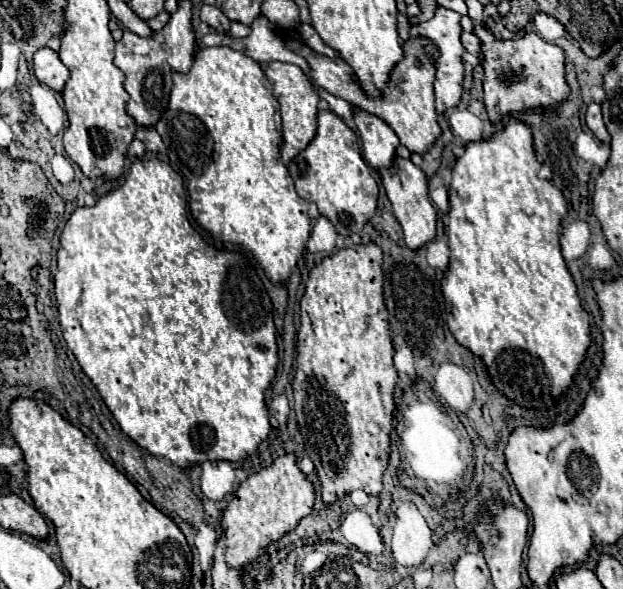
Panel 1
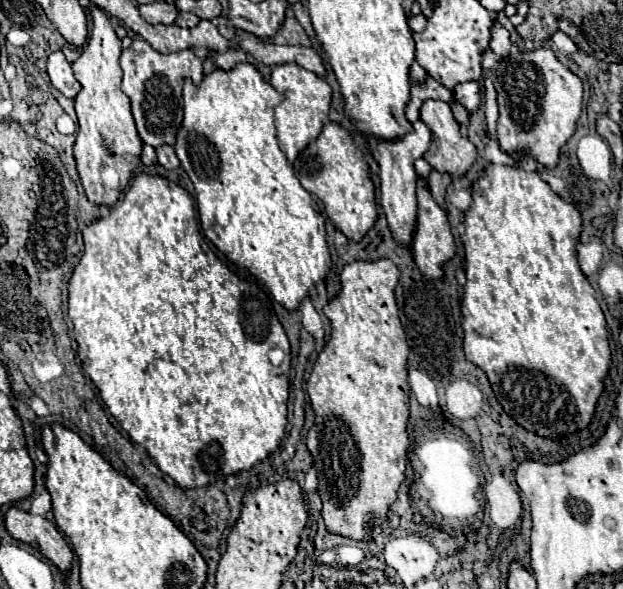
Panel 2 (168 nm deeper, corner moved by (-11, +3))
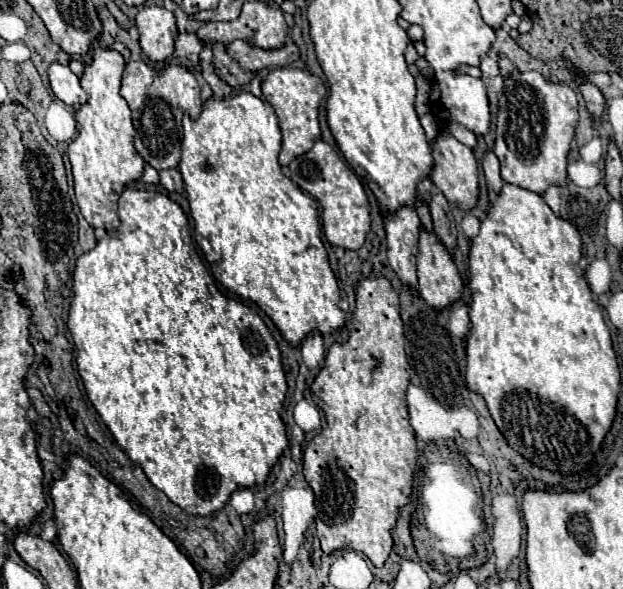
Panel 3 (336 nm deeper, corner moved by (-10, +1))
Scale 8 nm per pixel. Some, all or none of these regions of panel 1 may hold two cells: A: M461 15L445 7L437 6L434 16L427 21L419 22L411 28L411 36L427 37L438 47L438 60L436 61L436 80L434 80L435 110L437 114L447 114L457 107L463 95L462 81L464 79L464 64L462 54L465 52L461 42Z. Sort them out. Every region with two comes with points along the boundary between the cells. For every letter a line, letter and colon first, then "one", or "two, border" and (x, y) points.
A: one

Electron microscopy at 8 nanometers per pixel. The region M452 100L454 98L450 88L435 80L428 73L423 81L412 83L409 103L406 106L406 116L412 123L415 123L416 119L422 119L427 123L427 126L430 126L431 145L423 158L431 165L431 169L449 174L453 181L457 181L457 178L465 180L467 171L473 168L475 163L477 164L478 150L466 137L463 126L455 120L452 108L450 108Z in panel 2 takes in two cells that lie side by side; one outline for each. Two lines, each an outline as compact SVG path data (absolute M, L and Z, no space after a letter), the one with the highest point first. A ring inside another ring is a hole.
M429 73L426 74L423 81L412 83L409 103L406 106L407 119L412 123L420 119L420 108L426 100L451 103L454 98L450 88L435 80Z
M426 100L420 108L420 119L430 126L432 132L431 145L423 156L424 160L431 165L431 169L452 176L453 181L457 181L457 178L465 180L467 171L477 164L478 150L466 137L463 126L455 120L450 103Z

